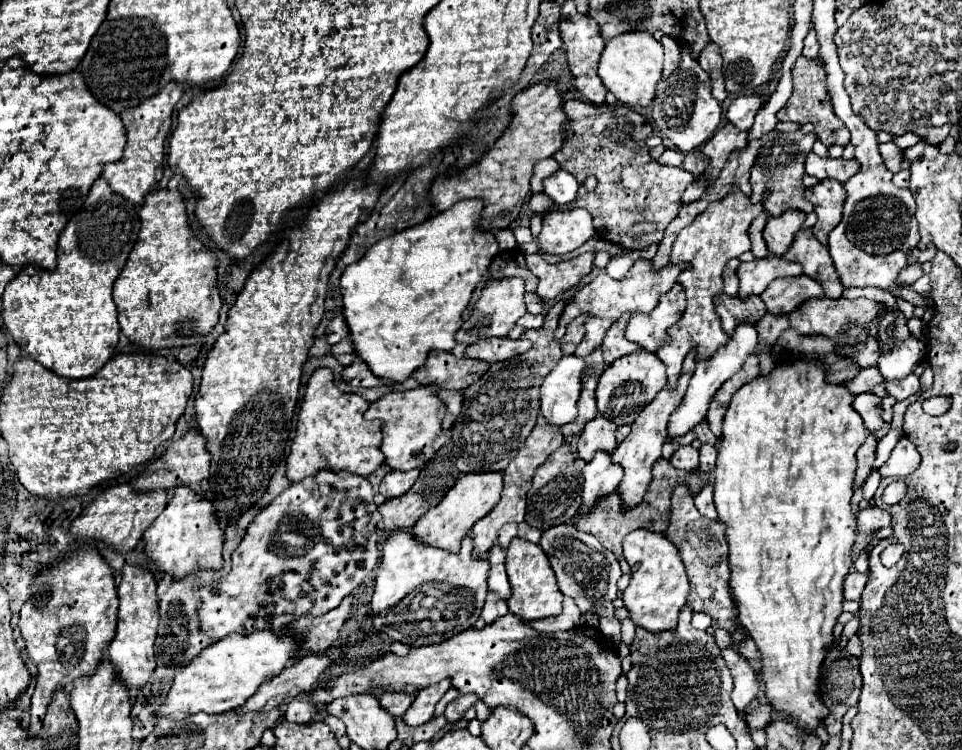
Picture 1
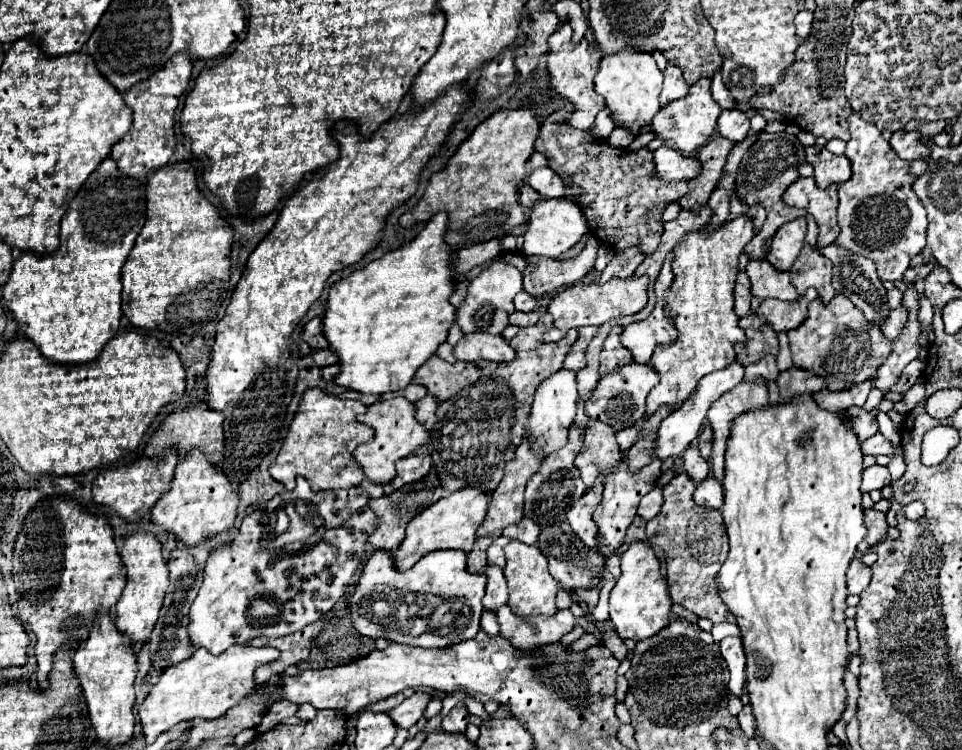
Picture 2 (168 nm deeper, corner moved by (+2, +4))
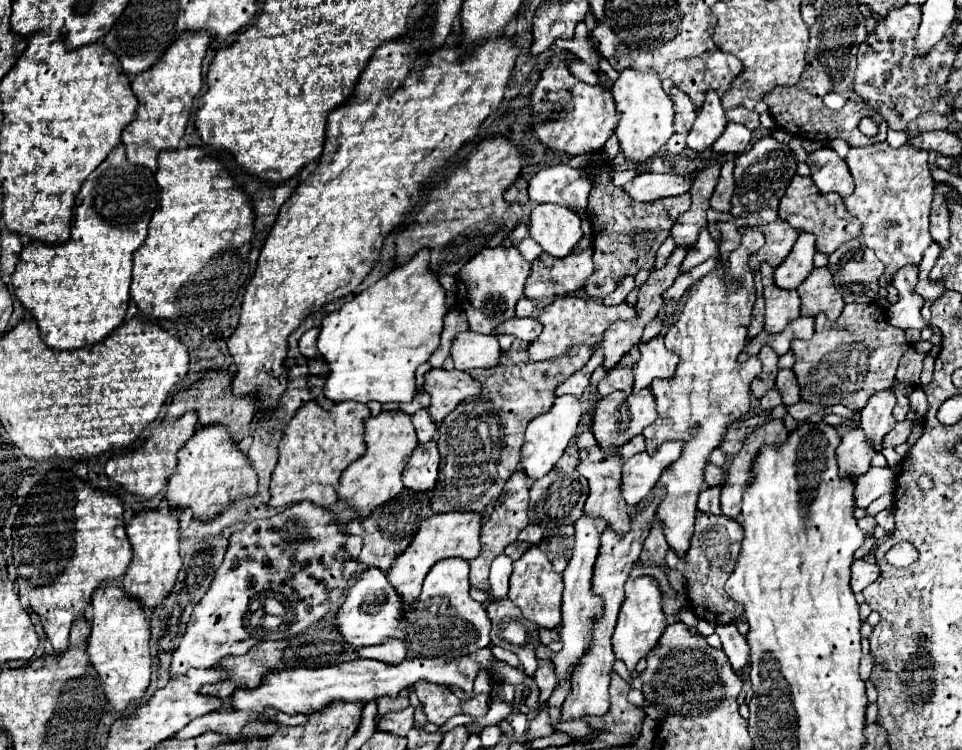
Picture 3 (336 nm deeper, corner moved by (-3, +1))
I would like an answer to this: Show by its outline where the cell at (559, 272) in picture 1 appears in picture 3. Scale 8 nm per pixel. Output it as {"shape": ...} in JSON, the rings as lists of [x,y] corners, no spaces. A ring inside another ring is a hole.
{"shape":[[[592,251],[570,253],[562,259],[542,253],[530,269],[526,279],[524,297],[528,299],[550,299],[568,295],[584,285],[592,275]]]}

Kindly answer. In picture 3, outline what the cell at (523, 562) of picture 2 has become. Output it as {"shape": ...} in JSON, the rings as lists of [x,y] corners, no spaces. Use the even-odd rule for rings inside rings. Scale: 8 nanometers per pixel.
{"shape":[[[530,547],[526,549],[526,553],[514,561],[514,569],[510,575],[510,591],[508,591],[508,599],[520,607],[522,615],[526,619],[530,619],[532,623],[536,623],[538,627],[548,627],[554,629],[560,625],[560,615],[562,615],[562,575],[558,575],[552,569],[552,563],[548,561],[546,553],[540,551],[538,547]]]}

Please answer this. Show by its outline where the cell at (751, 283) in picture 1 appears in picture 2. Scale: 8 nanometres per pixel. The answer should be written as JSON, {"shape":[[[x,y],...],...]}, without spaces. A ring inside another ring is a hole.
{"shape":[[[765,258],[751,260],[747,264],[747,276],[751,278],[751,294],[755,310],[767,298],[777,298],[785,302],[795,302],[799,298],[797,290],[793,290],[793,284],[789,280],[789,272],[781,274],[779,270],[773,270],[773,266]]]}

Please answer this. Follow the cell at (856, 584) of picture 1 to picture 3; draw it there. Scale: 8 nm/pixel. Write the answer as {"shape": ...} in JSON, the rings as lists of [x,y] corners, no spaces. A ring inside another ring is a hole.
{"shape":[[[858,559],[852,563],[852,591],[862,593],[870,583],[878,579],[878,565],[868,563],[866,559]]]}

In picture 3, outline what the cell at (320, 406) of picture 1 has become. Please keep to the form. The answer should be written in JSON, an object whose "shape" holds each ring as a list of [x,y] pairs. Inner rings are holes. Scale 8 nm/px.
{"shape":[[[308,401],[306,405],[302,405],[296,415],[290,419],[290,423],[284,429],[284,437],[278,445],[280,457],[278,457],[278,465],[272,473],[272,483],[270,483],[270,493],[272,499],[268,501],[270,507],[284,507],[284,505],[292,505],[298,501],[312,501],[318,507],[332,507],[338,501],[338,481],[342,471],[356,461],[362,453],[364,453],[364,425],[362,421],[370,417],[370,409],[362,403],[352,403],[352,401],[342,401],[336,403],[330,411],[322,409],[316,401]]]}

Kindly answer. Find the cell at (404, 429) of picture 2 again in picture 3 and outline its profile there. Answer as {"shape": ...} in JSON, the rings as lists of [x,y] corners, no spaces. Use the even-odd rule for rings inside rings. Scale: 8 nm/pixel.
{"shape":[[[382,411],[376,417],[368,417],[364,421],[364,427],[366,427],[366,453],[346,467],[338,485],[340,499],[346,499],[352,507],[356,507],[358,515],[368,515],[374,507],[390,501],[404,489],[402,469],[406,467],[410,453],[418,445],[412,419],[404,411]]]}

